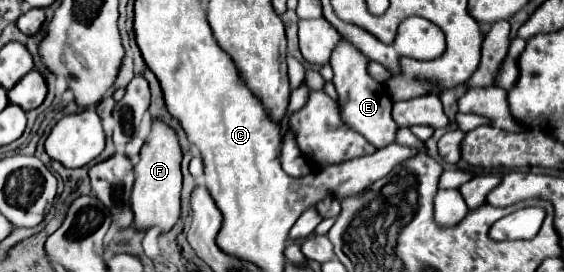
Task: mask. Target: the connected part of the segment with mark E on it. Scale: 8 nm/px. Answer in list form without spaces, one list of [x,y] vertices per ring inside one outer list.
[[[342,37],[330,57],[330,65],[334,69],[332,83],[340,95],[338,105],[342,109],[342,117],[346,119],[346,123],[354,131],[364,135],[372,145],[386,147],[396,141],[398,125],[394,125],[394,119],[392,119],[392,99],[388,97],[384,85],[370,77],[368,63],[370,59],[362,51],[358,51],[350,41],[344,41]]]

